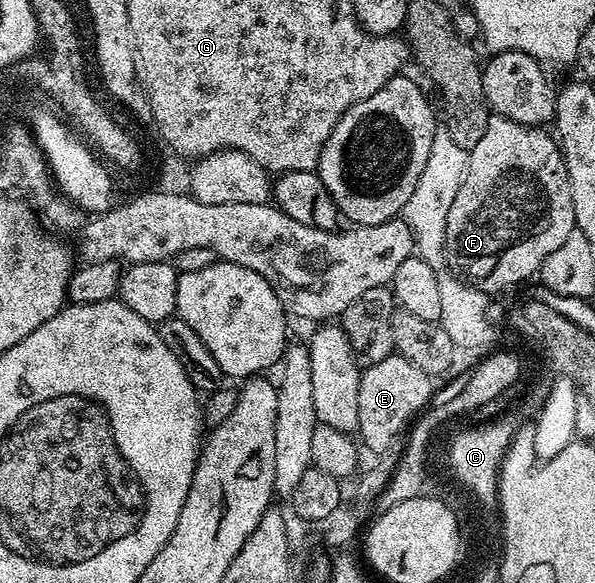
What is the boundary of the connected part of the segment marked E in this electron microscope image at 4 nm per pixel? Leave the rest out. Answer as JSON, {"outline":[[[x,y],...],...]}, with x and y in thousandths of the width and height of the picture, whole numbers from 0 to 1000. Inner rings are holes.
{"outline":[[[669,604],[634,624],[617,628],[603,643],[600,679],[602,750],[608,763],[635,782],[654,762],[672,756],[674,746],[703,719],[728,683],[726,643],[708,638],[701,624],[687,624]],[[677,738],[677,739],[676,739]],[[671,743],[674,743],[671,746]]]}

